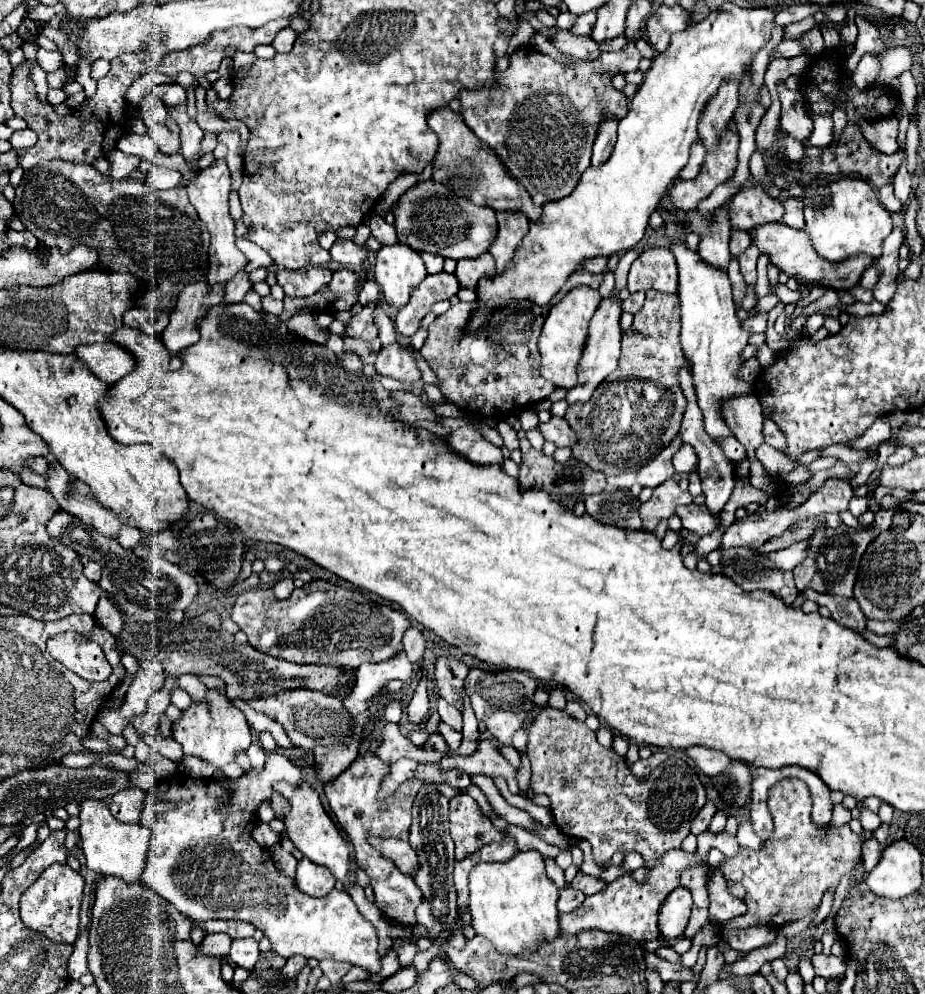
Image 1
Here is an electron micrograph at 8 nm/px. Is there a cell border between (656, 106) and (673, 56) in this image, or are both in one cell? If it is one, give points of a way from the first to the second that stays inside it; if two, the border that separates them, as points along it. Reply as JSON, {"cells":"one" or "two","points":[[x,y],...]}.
{"cells":"one","points":[[666,81]]}

